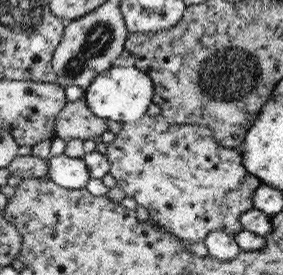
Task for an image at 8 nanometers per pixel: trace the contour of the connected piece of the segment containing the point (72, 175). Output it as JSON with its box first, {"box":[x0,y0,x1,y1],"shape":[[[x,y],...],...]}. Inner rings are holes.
{"box":[46,153,89,189],"shape":[[[61,153],[59,156],[49,156],[47,161],[46,175],[59,186],[68,189],[84,188],[89,180],[82,158],[69,158]]]}

